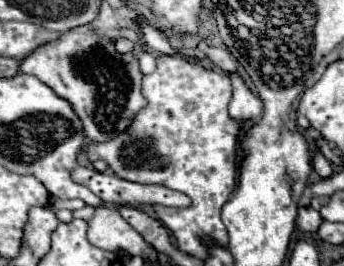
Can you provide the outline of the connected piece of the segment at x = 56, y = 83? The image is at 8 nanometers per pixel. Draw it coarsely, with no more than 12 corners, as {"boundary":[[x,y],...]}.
{"boundary":[[62,33],[20,61],[104,143],[146,105],[138,55]]}

